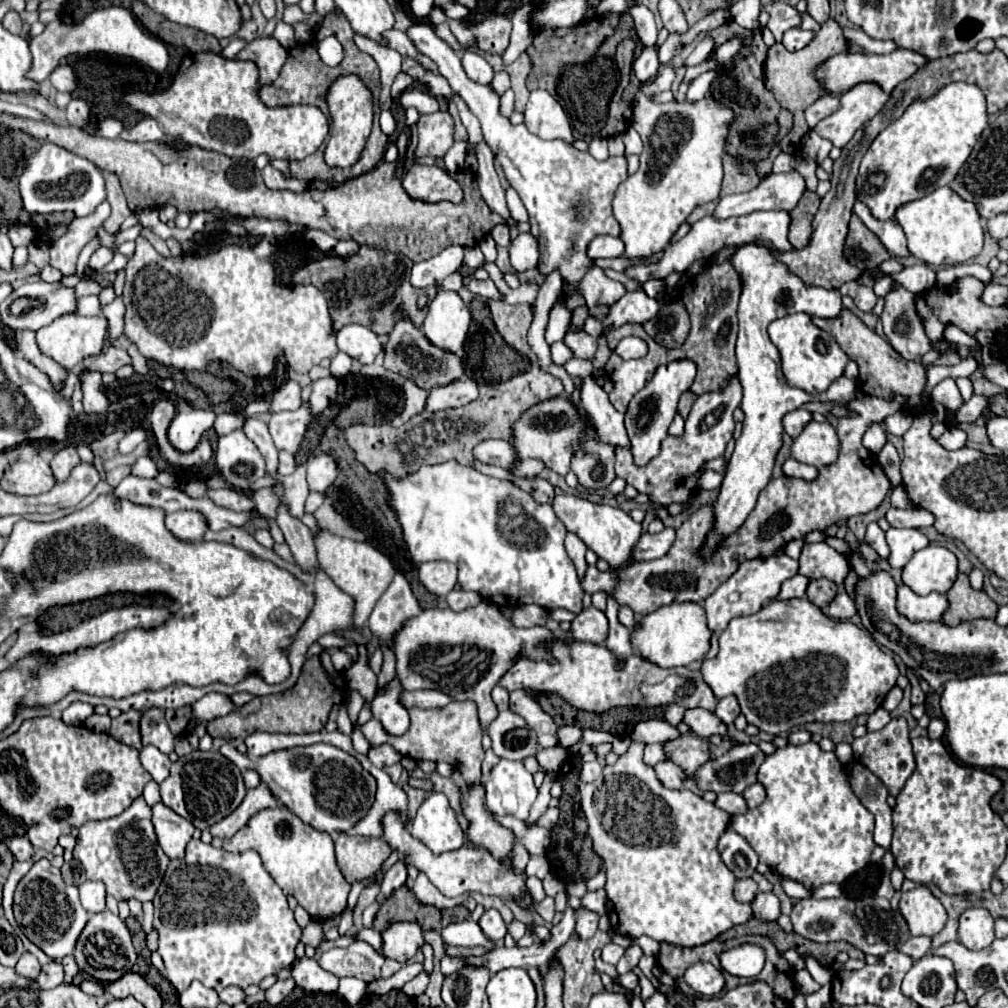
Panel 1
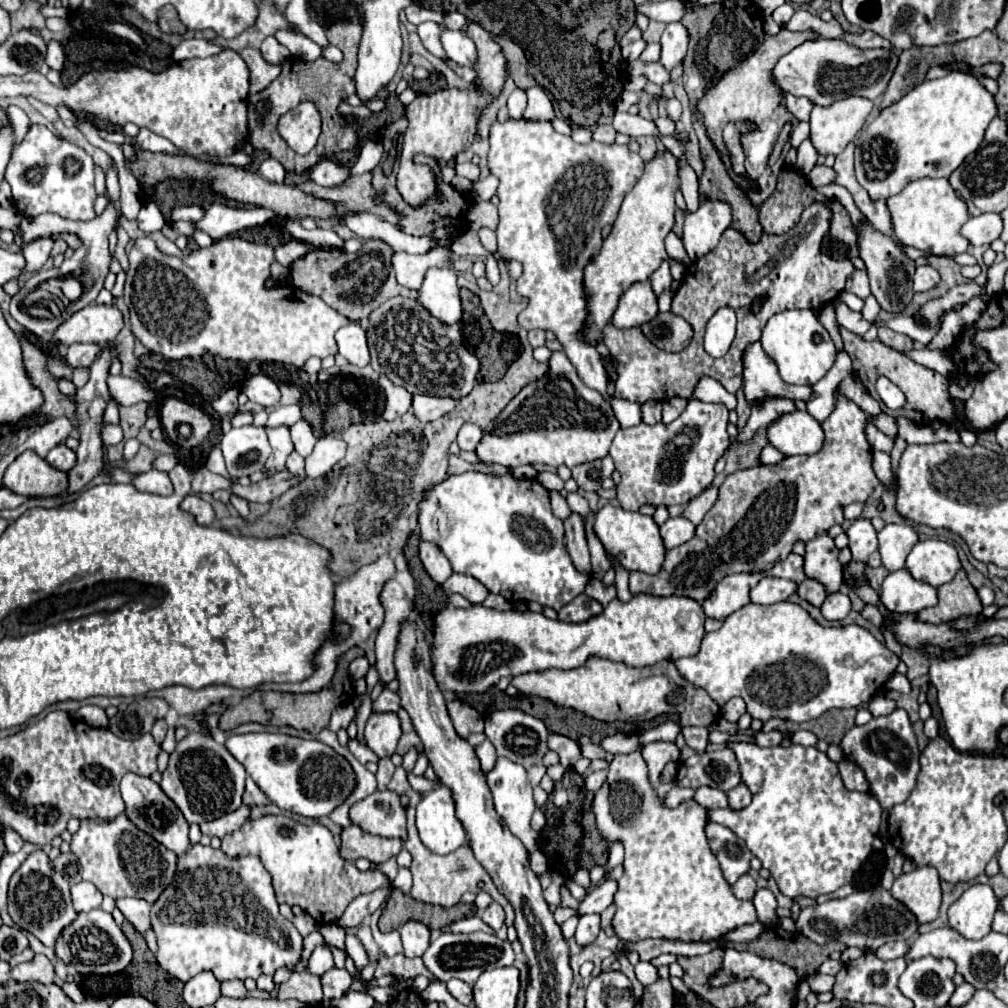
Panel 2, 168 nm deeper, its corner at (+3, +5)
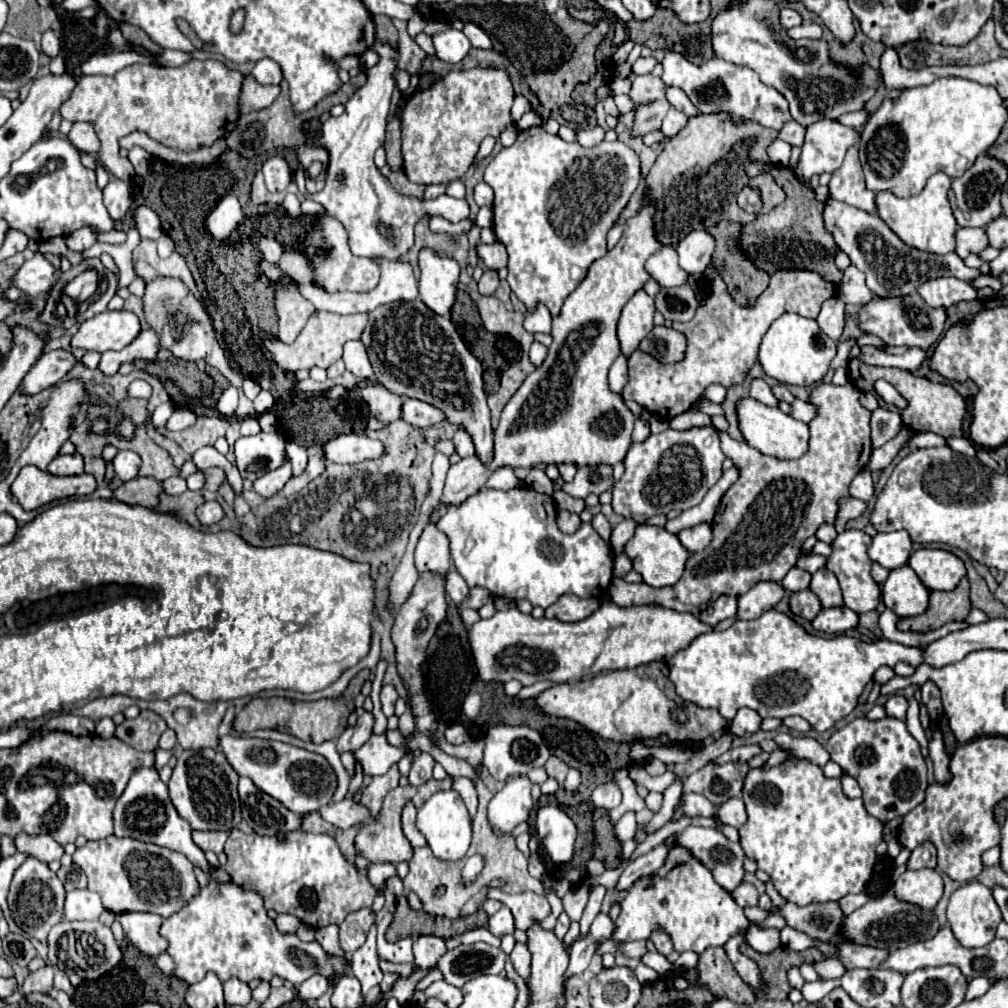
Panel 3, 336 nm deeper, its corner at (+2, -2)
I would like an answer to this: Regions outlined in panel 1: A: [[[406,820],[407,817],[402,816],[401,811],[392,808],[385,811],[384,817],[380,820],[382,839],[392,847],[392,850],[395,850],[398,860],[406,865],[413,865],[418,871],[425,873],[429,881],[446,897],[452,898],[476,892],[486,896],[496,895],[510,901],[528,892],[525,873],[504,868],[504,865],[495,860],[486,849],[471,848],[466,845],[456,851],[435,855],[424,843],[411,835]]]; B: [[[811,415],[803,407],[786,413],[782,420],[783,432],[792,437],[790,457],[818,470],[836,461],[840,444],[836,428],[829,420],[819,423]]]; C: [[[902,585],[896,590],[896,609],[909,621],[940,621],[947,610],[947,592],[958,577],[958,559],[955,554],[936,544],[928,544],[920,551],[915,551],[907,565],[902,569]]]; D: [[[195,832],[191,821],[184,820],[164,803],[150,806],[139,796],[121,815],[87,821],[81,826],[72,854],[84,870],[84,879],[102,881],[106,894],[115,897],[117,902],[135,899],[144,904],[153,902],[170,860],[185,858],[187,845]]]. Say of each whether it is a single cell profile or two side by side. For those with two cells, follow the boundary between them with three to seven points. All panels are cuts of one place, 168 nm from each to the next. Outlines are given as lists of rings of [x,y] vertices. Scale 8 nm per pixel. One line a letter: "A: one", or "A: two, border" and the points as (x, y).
A: one
B: two, border (811, 420), (801, 429), (792, 438)
C: two, border (903, 584), (906, 584), (921, 595), (932, 591), (945, 594)
D: two, border (150, 806), (150, 820), (158, 847), (169, 860)

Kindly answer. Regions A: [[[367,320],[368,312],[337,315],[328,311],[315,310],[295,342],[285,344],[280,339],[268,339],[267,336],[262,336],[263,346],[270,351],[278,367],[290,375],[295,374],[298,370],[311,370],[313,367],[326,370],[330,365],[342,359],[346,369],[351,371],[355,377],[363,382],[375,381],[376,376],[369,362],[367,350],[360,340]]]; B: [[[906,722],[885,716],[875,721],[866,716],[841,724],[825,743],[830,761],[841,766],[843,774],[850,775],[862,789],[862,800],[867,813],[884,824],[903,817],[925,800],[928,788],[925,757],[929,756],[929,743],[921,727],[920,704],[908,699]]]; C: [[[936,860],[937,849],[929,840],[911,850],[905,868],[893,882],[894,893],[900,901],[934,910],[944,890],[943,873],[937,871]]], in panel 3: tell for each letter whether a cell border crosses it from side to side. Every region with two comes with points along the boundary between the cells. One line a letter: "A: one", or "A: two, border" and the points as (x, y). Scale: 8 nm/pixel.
A: two, border (359, 340), (351, 339), (343, 346), (341, 350), (342, 358)
B: two, border (906, 722), (908, 732), (919, 744), (920, 752), (924, 757)
C: two, border (904, 868), (920, 869), (925, 866), (935, 868)

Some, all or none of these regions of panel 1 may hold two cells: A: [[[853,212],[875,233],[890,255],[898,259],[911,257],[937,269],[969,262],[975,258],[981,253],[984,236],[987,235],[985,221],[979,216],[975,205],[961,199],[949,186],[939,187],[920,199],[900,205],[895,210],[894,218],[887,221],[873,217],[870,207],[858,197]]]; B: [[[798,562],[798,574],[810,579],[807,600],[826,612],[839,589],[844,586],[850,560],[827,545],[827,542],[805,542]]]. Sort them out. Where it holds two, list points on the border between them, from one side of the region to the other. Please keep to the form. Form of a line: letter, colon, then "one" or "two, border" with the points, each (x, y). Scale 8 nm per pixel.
A: two, border (894, 217), (905, 235), (906, 249), (910, 256)
B: two, border (810, 580), (824, 577), (832, 580), (840, 587)

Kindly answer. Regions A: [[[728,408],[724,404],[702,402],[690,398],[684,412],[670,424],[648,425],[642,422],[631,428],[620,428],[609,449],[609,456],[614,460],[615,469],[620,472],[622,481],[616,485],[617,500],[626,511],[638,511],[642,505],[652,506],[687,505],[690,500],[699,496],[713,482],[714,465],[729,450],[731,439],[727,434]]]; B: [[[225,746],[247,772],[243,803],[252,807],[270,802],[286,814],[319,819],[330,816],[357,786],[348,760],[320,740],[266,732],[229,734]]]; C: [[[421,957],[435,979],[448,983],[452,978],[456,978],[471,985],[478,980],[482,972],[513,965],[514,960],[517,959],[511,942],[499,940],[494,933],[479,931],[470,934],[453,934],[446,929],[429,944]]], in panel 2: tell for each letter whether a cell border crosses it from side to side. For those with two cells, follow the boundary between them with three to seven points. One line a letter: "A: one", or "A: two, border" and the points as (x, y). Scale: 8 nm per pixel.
A: one
B: two, border (247, 775), (259, 788), (269, 801)
C: one

